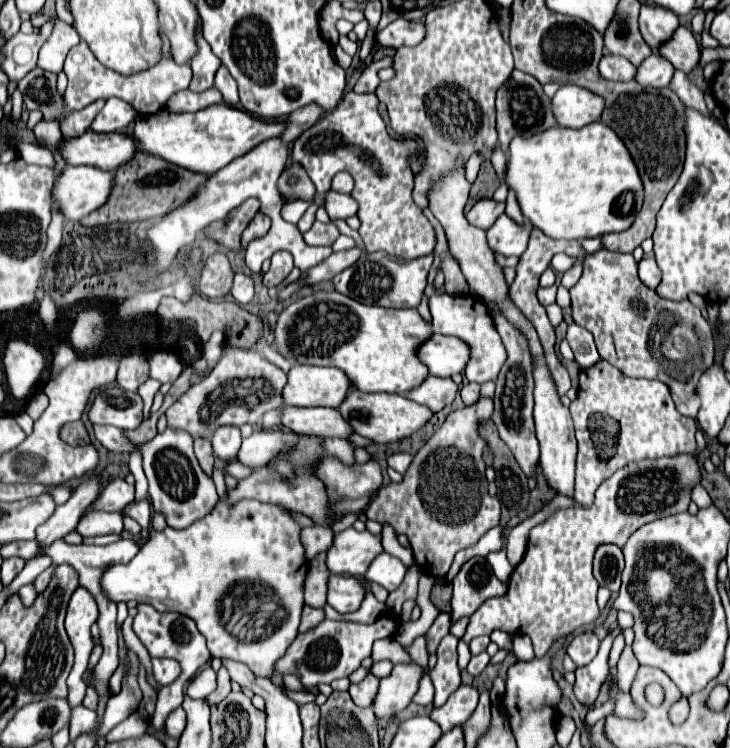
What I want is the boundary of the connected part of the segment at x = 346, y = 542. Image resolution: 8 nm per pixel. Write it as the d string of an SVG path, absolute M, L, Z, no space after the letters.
M347 528L335 536L329 548L327 568L331 574L365 574L381 552L381 536L369 530L357 532L355 528Z

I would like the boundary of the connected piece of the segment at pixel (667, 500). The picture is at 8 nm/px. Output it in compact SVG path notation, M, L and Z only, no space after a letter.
M673 456L673 458L659 458L659 460L643 460L629 464L627 468L615 472L601 488L595 492L595 502L591 508L567 508L555 512L549 520L535 526L529 534L529 544L525 558L515 568L509 590L501 598L489 598L485 600L469 618L469 626L463 642L471 642L477 636L491 634L493 630L503 630L511 636L525 634L533 640L535 656L545 656L547 648L551 646L551 640L555 636L571 634L581 628L589 628L599 618L599 606L597 606L597 590L599 582L593 578L593 556L601 544L617 544L619 548L625 546L629 536L641 528L647 522L653 522L663 516L685 512L691 502L691 490L701 480L701 470L697 466L697 458L693 456Z

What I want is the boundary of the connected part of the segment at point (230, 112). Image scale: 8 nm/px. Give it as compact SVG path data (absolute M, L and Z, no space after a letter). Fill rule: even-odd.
M213 104L191 114L173 114L161 110L155 116L139 116L135 120L133 136L137 138L139 150L143 152L151 152L171 164L193 172L215 174L219 168L229 164L233 158L247 154L257 144L269 138L279 138L283 130L285 122L267 122L229 104Z

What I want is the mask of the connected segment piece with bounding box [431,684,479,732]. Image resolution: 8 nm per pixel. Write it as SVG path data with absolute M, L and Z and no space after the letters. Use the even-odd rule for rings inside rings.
M461 684L441 708L433 708L431 718L443 728L443 732L449 732L469 720L471 712L477 708L477 700L479 692L473 686Z

